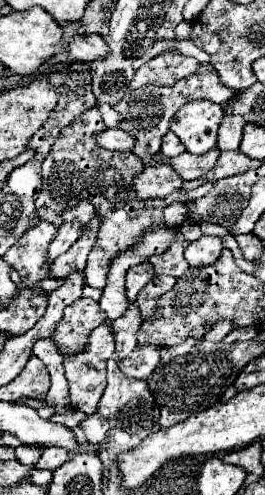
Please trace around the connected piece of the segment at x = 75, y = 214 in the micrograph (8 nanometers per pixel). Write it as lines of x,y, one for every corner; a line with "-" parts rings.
80,201
74,209
64,211
64,221
78,221
78,223
82,223
82,231
86,231
86,223
90,223
92,217
94,217
94,207
88,201

